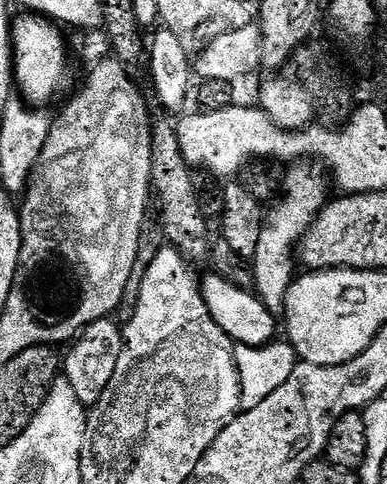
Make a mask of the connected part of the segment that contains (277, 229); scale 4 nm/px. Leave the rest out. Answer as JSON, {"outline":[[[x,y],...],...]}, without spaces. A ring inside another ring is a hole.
{"outline":[[[293,165],[283,175],[283,190],[272,204],[265,220],[263,237],[259,237],[259,249],[255,249],[251,266],[253,266],[253,283],[257,298],[274,313],[280,312],[285,305],[289,287],[295,278],[295,252],[301,238],[309,231],[309,226],[317,220],[319,212],[325,208],[329,187],[321,176],[322,168],[317,165]],[[301,166],[301,167],[299,167]],[[311,166],[311,167],[305,167]]]}

